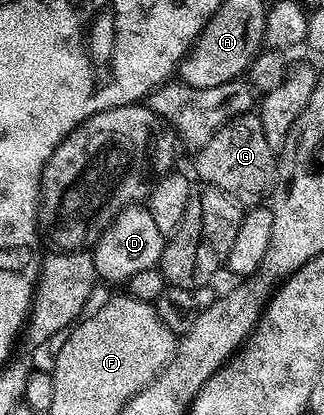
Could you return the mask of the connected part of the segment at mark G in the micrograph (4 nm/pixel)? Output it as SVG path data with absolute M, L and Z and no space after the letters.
M257 113L241 114L225 122L212 136L212 140L208 140L208 144L204 144L204 148L197 151L196 158L201 181L207 186L220 188L243 207L253 208L259 205L265 199L262 197L265 194L267 197L273 191L276 181L276 152L268 148L268 139L264 136L264 124L260 124Z

